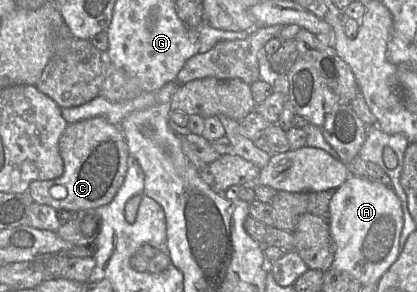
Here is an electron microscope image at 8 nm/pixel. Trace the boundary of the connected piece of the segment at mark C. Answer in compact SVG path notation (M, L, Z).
M102 117L85 119L67 125L58 146L63 174L52 180L32 181L27 192L33 202L51 206L56 211L96 209L109 204L122 186L128 170L130 154L120 127Z

